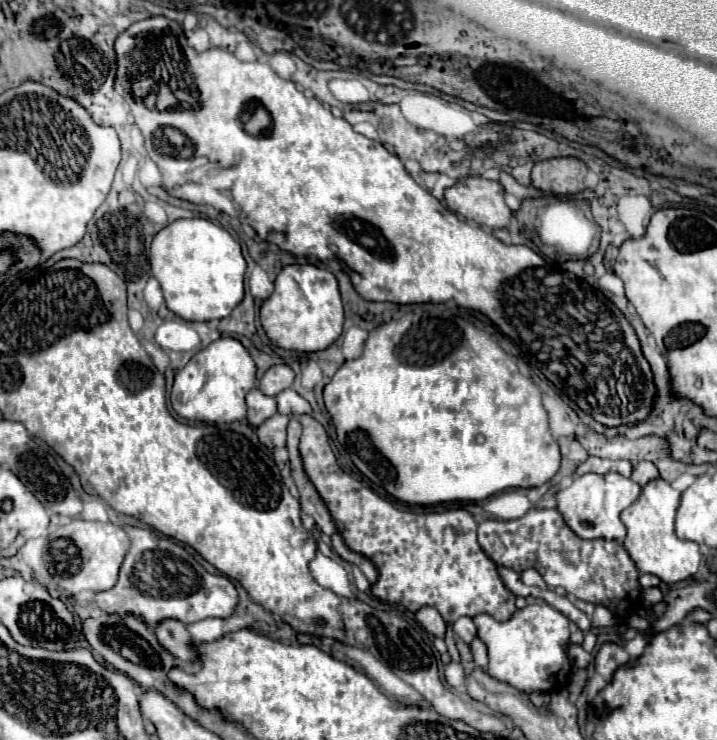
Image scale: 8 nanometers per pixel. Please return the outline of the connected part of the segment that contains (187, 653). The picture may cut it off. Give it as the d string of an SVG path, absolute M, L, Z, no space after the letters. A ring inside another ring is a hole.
M162 619L156 629L154 629L158 643L170 651L172 655L176 655L182 661L194 661L196 659L196 651L192 649L192 637L188 633L188 629L184 627L184 623L180 623L178 619Z

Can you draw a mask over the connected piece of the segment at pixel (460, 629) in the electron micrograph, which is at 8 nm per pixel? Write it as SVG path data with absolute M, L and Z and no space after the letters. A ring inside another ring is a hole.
M460 617L454 625L452 625L454 633L464 641L464 643L472 643L472 639L476 637L476 625L470 617Z

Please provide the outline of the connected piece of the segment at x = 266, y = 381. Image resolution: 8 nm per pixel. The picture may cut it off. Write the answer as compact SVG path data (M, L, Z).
M274 365L260 379L260 391L268 397L276 397L280 391L292 387L294 371L288 365Z

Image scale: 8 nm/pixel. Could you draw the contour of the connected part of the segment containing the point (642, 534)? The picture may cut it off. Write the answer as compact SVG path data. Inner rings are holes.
M654 479L650 481L640 497L622 511L620 519L628 529L624 539L624 547L632 561L636 563L640 573L652 573L664 583L678 583L682 579L692 577L700 565L700 551L698 543L682 541L674 533L674 515L680 503L680 491L676 491L668 481Z

